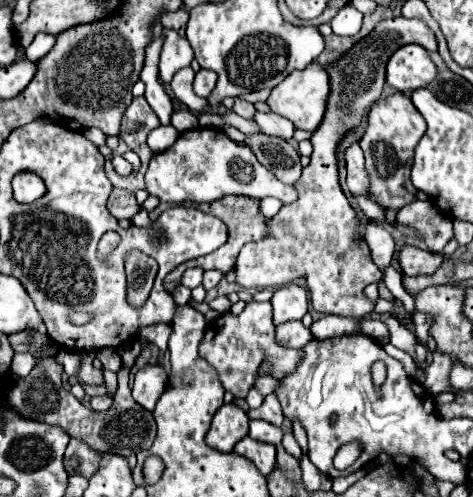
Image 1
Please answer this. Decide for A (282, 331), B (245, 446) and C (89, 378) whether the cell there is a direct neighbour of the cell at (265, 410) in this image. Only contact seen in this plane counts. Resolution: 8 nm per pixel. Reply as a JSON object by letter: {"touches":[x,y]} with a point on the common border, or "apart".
{"A":"apart","B":"apart","C":"apart"}

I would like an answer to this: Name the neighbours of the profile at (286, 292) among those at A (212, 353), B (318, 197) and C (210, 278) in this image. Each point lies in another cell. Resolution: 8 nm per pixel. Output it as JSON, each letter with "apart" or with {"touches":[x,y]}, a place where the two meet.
{"A":{"touches":[272,314]},"B":{"touches":[286,284]},"C":"apart"}

